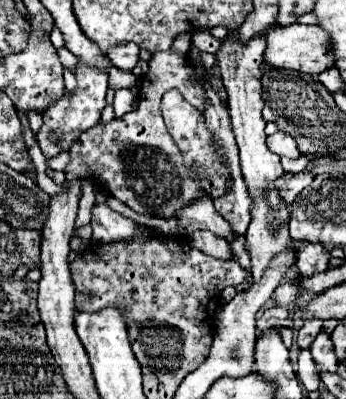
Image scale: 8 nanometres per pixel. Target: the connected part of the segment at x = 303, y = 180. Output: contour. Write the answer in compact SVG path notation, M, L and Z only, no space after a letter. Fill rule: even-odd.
M301 171L301 173L285 173L283 175L283 181L279 181L279 191L281 191L281 197L287 201L287 203L293 203L293 199L313 181L313 173L309 171Z

